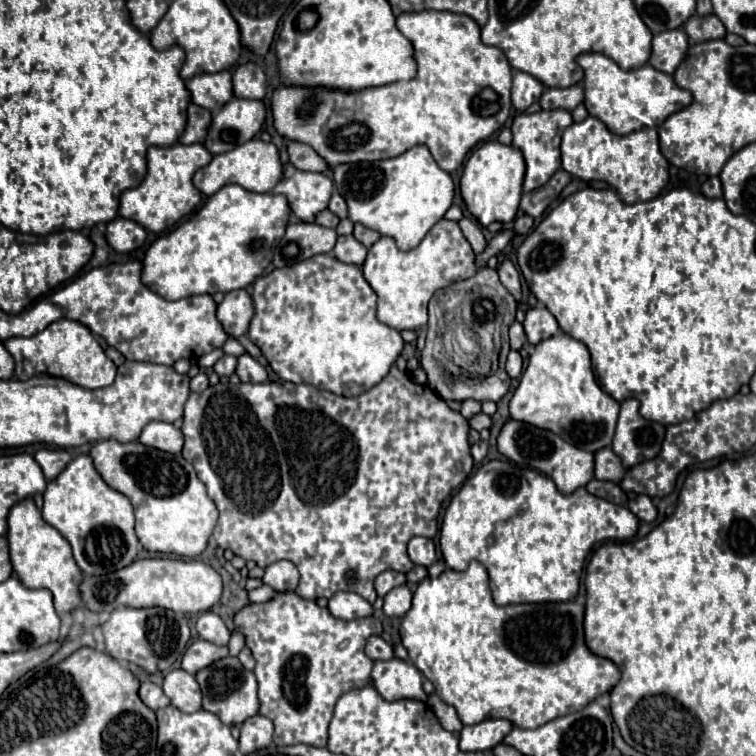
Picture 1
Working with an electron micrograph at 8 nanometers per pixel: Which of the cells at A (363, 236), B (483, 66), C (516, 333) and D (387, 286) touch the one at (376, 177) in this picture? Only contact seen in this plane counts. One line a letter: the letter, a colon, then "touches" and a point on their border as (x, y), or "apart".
A: touches (368, 227)
B: touches (398, 155)
C: apart
D: touches (416, 245)

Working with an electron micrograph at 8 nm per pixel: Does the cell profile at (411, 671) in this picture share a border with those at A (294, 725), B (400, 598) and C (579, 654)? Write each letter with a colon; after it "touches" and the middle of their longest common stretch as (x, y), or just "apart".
A: touches (371, 672)
B: apart
C: touches (416, 667)

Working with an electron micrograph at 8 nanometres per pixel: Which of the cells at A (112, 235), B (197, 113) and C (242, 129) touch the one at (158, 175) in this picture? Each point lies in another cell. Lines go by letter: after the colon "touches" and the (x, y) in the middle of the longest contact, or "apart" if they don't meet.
A: touches (133, 221)
B: touches (189, 143)
C: touches (206, 149)

